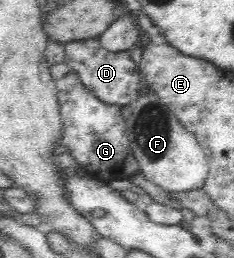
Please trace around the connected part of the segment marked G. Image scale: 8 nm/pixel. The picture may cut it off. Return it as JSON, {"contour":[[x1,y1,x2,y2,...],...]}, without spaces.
{"contour":[[69,72,56,82,56,92,64,126,60,150,69,152,87,173,101,182,130,179,139,173,139,165,130,151,126,120,122,119,121,107,101,102,86,89,75,72]]}

